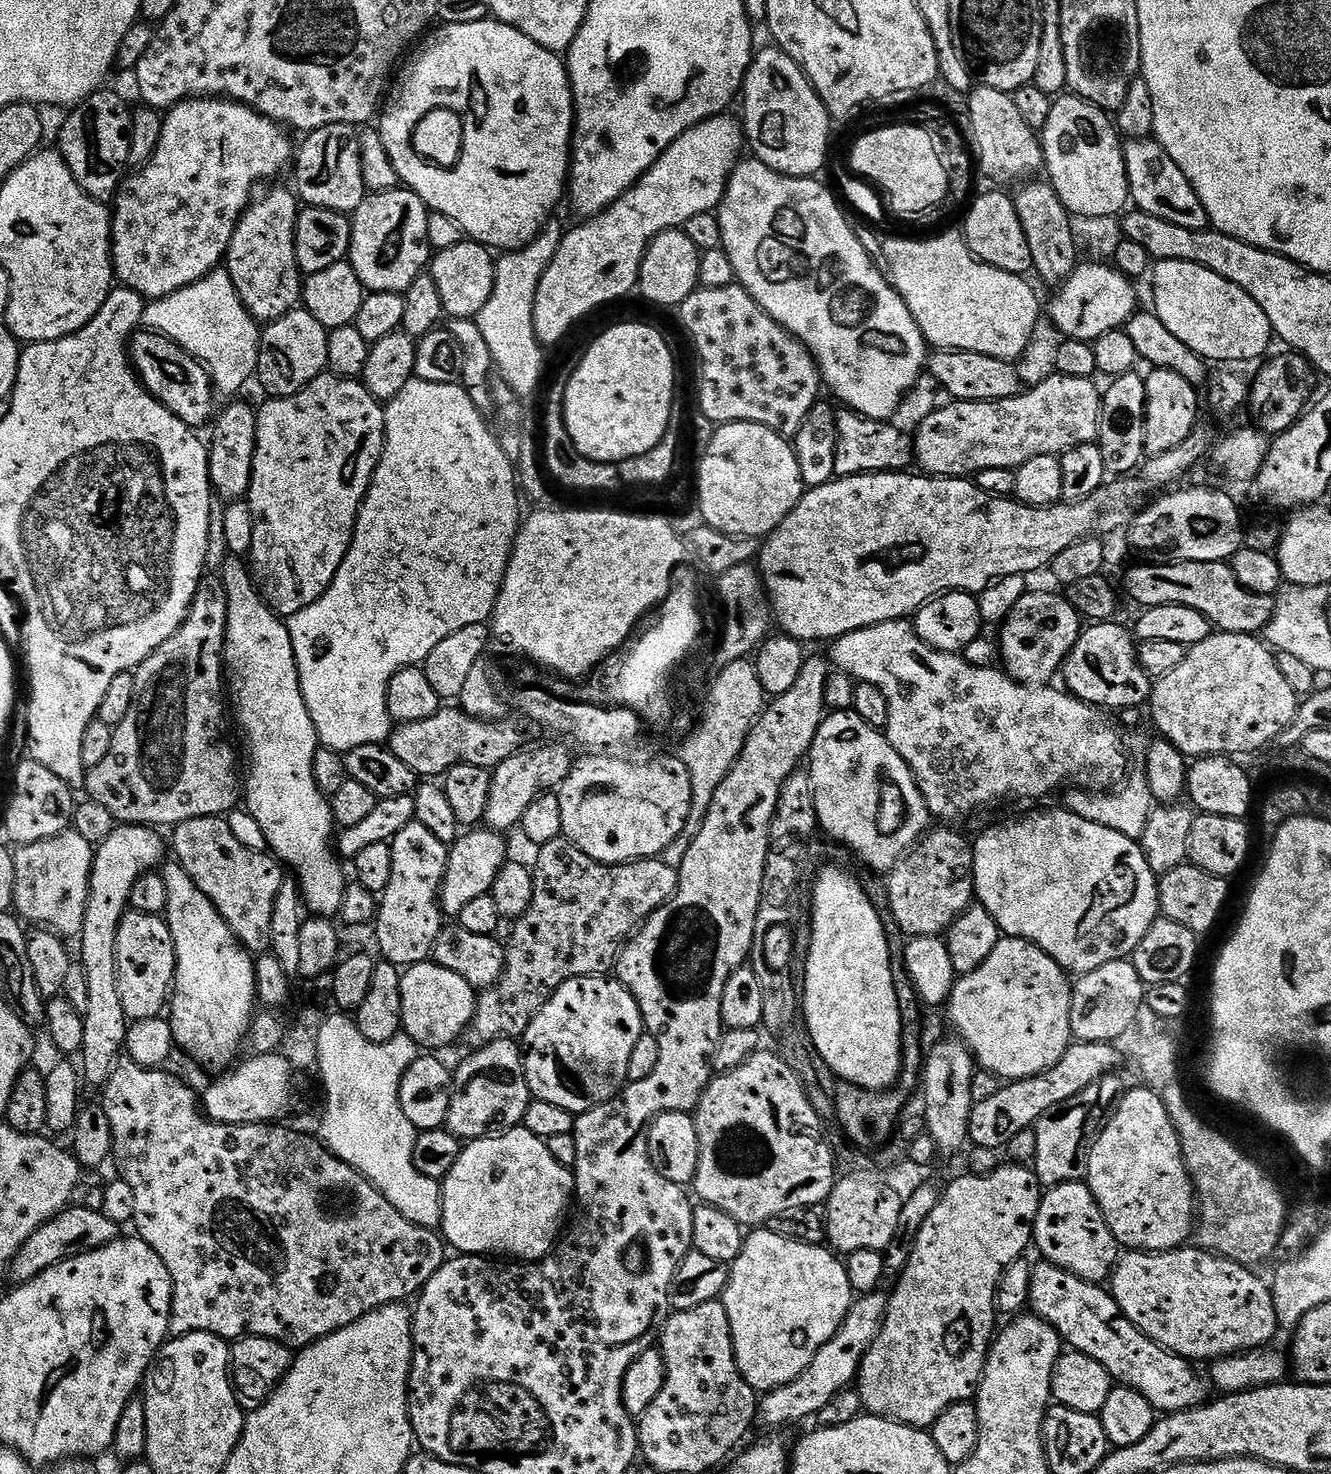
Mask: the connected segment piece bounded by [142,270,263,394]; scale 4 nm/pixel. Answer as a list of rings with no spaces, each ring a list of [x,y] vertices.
[[[218,270],[213,273],[212,278],[207,276],[188,284],[163,300],[153,301],[145,307],[142,324],[158,329],[164,336],[168,335],[186,357],[202,364],[214,384],[213,389],[220,394],[224,390],[236,390],[240,383],[257,375],[262,364],[263,335],[261,328],[257,326],[259,323],[250,315],[235,283],[228,279],[227,273]]]

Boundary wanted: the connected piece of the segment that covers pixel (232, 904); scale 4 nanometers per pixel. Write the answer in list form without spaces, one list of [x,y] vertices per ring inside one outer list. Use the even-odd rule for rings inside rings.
[[[223,817],[192,819],[179,825],[178,832],[178,860],[192,878],[205,878],[202,889],[217,908],[223,923],[244,936],[251,932],[267,933],[273,908],[282,892],[280,887],[284,884],[285,869],[281,861],[267,851],[256,852],[252,846],[243,845]]]

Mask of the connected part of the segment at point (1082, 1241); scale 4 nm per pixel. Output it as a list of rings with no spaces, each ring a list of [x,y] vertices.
[[[1061,1182],[1051,1185],[1041,1195],[1037,1217],[1030,1227],[1030,1240],[1035,1251],[1045,1261],[1065,1270],[1076,1270],[1085,1259],[1084,1264],[1093,1255],[1092,1247],[1096,1244],[1096,1236],[1092,1233],[1092,1212],[1094,1216],[1092,1191],[1087,1183],[1076,1183]]]

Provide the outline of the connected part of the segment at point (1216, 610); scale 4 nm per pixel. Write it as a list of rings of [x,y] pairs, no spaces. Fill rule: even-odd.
[[[1181,560],[1179,562],[1164,562],[1159,568],[1156,564],[1141,563],[1142,579],[1140,579],[1140,597],[1135,601],[1144,608],[1158,606],[1186,606],[1190,610],[1198,610],[1212,623],[1213,629],[1222,632],[1242,632],[1245,634],[1259,633],[1276,615],[1276,603],[1271,595],[1253,594],[1236,579],[1236,573],[1224,562],[1201,562],[1199,560]]]

